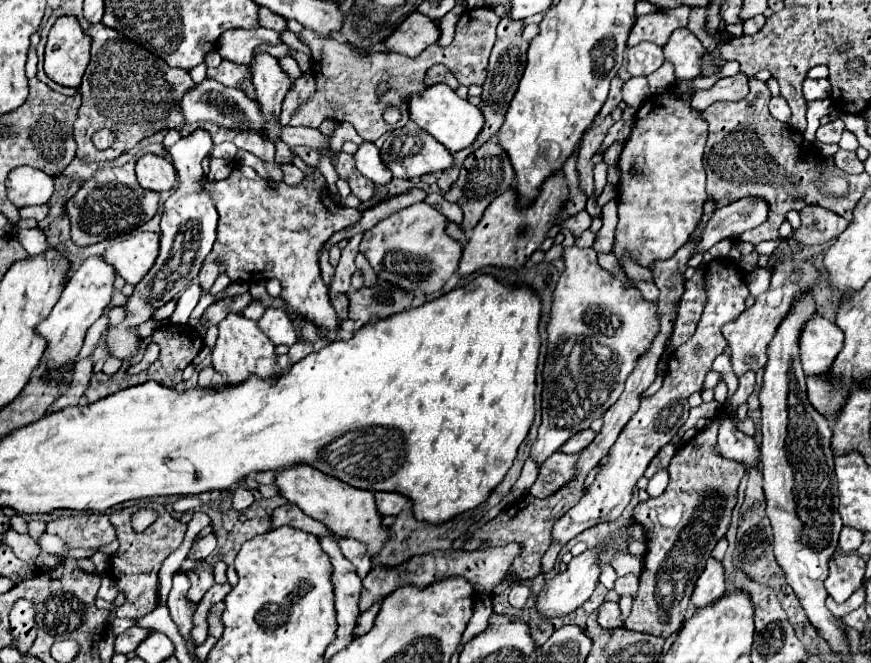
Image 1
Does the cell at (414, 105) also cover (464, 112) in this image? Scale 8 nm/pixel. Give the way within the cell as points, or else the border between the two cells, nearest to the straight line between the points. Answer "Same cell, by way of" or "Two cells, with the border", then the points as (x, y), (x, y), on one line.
Same cell, by way of (439, 107)

